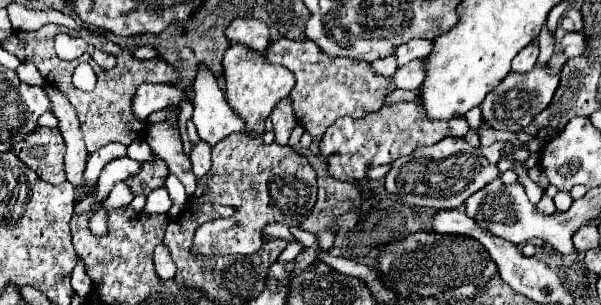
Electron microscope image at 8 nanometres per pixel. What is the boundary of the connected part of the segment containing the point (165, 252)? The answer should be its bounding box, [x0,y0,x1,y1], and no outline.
[153,245,177,281]

